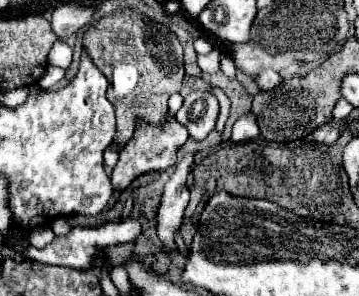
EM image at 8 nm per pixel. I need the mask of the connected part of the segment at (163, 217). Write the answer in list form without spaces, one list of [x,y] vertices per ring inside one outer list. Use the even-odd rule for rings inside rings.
[[[186,155],[178,165],[174,175],[170,177],[170,181],[164,187],[164,195],[162,195],[162,205],[158,209],[158,237],[162,239],[162,243],[168,249],[174,249],[174,233],[178,231],[182,217],[184,217],[184,209],[188,205],[190,199],[190,191],[186,187],[186,177],[190,173],[190,165],[194,161],[194,155]]]

